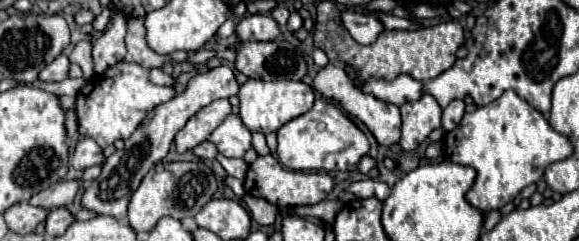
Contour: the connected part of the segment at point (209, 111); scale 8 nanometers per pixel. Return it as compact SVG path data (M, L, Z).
M218 99L210 103L208 107L200 109L184 129L178 131L176 135L176 149L178 153L184 153L188 149L194 149L198 143L206 141L212 131L230 115L230 101L228 99Z

